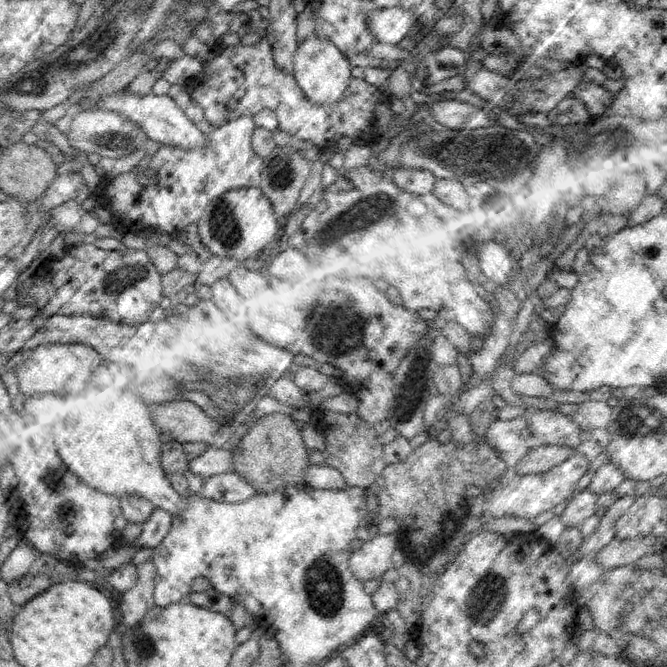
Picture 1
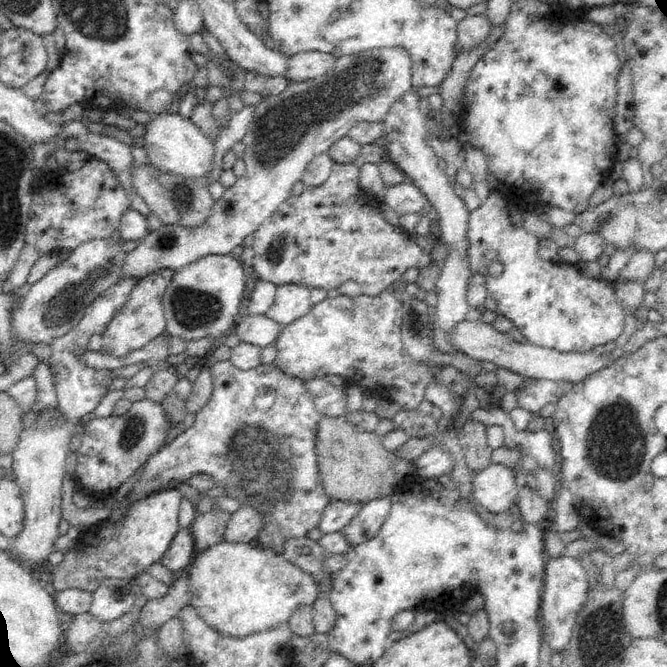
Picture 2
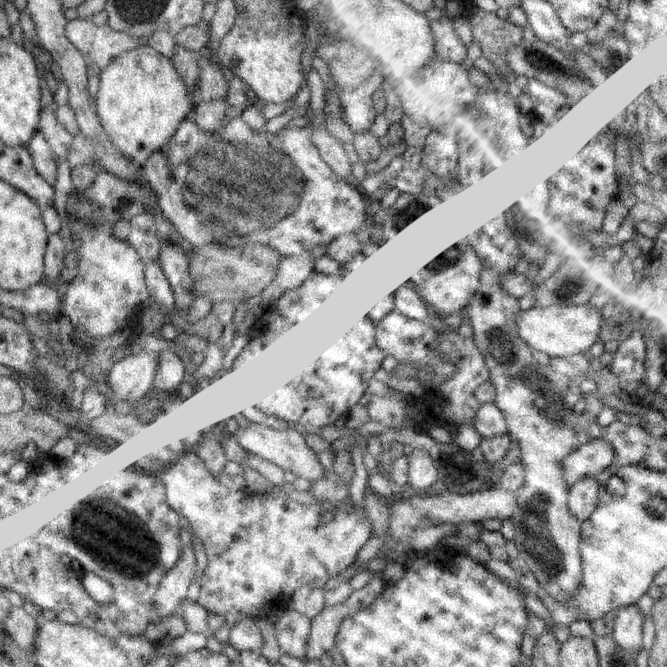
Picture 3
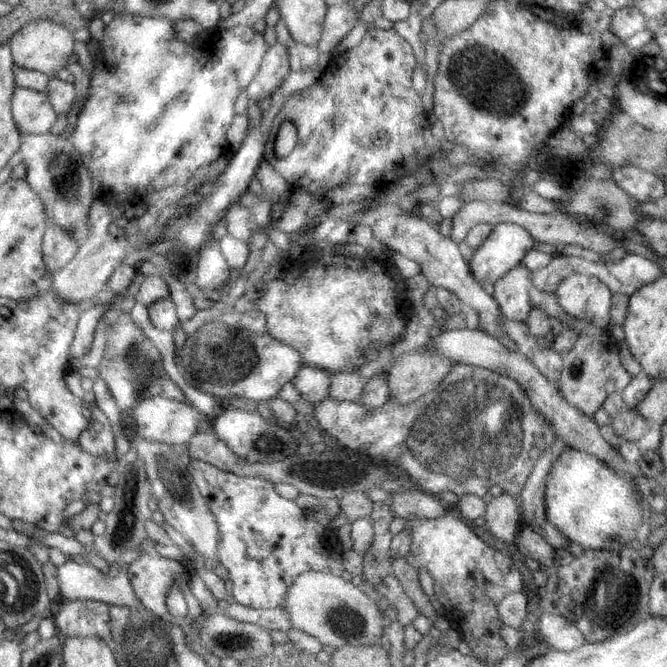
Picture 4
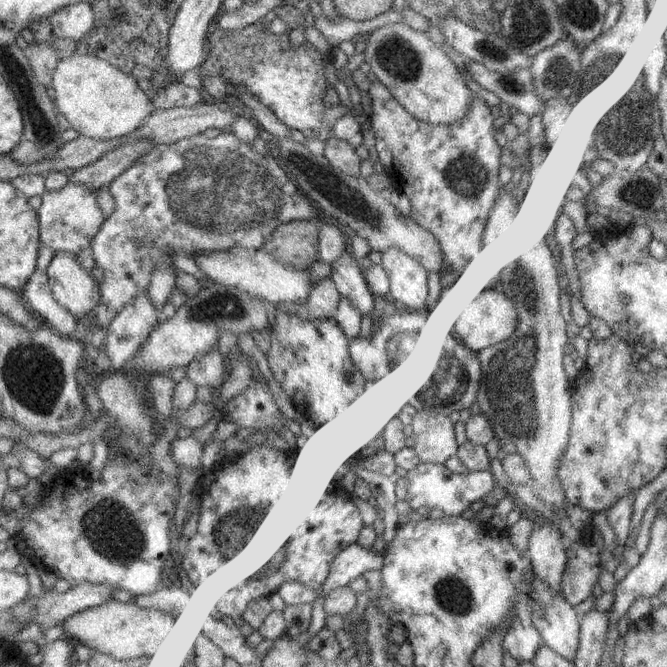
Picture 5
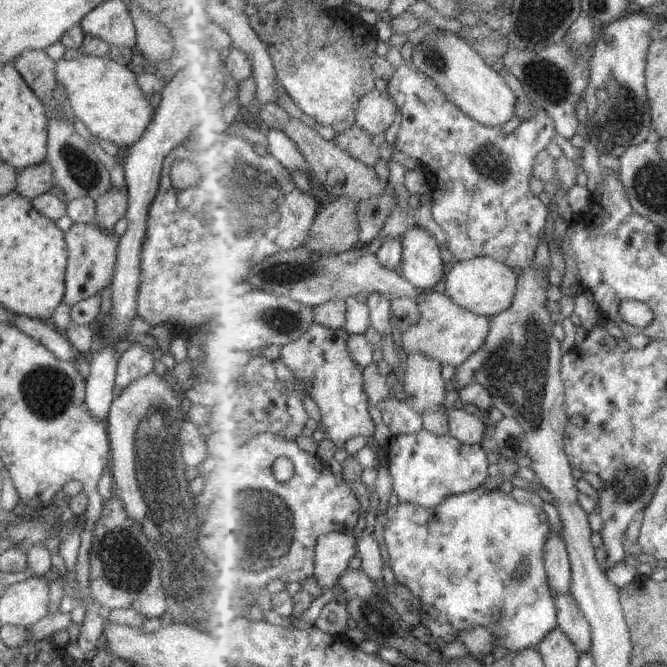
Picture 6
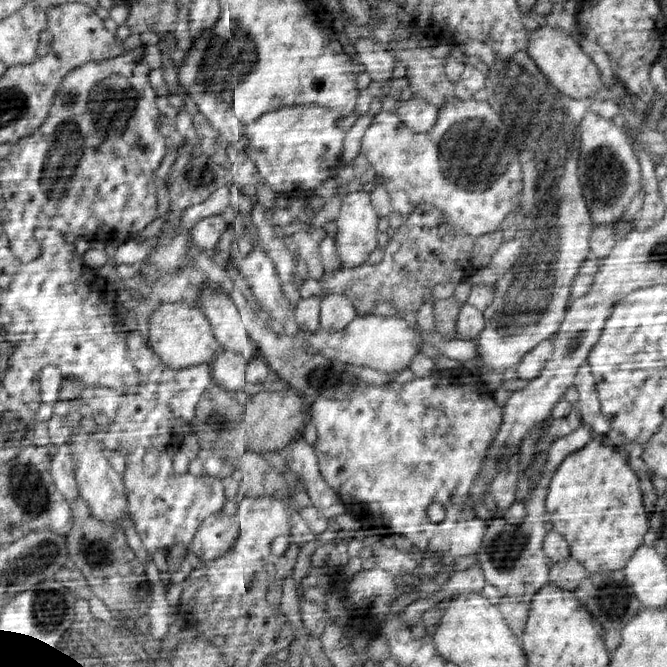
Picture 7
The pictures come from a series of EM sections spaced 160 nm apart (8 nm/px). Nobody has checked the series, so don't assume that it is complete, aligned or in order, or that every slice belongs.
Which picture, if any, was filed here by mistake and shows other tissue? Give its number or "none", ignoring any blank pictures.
none

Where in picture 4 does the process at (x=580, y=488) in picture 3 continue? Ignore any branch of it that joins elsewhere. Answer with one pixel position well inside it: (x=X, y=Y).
(x=59, y=246)

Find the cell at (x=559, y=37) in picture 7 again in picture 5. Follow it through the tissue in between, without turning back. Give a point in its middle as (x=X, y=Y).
(x=125, y=630)

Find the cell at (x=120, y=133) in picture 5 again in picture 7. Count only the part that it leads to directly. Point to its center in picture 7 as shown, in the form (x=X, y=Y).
(x=469, y=632)

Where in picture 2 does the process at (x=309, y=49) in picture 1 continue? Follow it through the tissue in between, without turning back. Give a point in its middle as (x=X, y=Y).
(x=172, y=144)

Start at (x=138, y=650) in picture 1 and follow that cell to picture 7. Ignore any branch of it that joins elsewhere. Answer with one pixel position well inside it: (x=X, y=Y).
(x=591, y=498)

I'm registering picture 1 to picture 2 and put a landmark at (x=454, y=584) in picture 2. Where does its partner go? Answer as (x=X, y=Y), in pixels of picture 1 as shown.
(x=268, y=597)

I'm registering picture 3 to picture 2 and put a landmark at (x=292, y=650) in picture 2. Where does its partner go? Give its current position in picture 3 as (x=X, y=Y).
(x=80, y=125)

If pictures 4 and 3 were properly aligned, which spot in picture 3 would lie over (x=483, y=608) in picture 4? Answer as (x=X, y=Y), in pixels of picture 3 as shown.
(x=261, y=6)

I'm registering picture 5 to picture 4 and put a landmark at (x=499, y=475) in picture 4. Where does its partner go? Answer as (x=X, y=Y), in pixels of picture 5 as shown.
(x=200, y=141)

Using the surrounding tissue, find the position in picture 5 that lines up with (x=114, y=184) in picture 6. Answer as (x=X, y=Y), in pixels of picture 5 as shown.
(x=90, y=167)

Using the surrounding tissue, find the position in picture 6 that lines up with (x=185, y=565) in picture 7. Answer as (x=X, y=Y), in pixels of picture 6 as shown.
(x=399, y=69)

